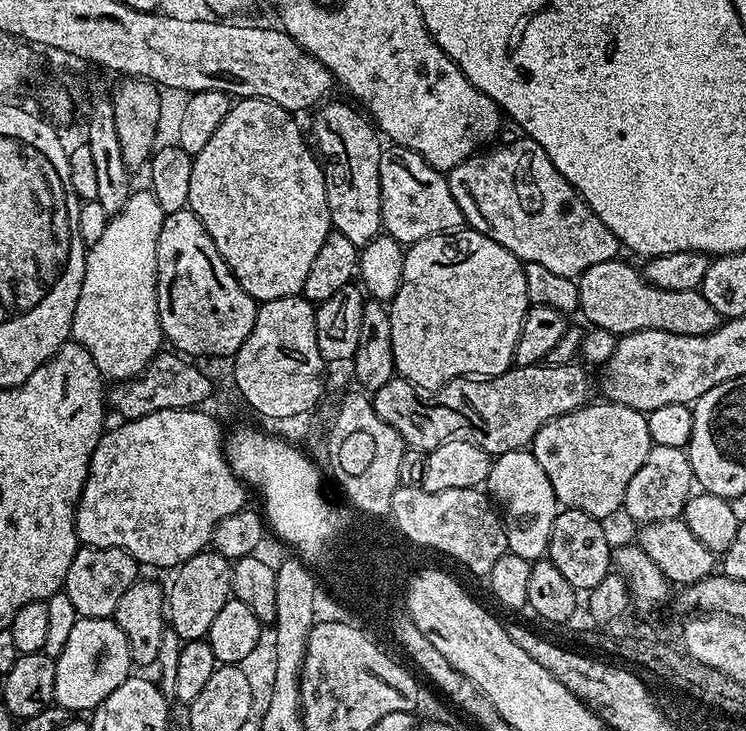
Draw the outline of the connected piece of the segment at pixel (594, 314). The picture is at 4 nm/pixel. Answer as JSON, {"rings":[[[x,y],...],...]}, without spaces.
{"rings":[[[624,258],[598,262],[578,278],[579,311],[592,328],[617,334],[642,330],[666,330],[670,334],[701,336],[710,334],[722,323],[722,317],[706,302],[699,290],[664,290],[644,277],[639,267],[631,268]]]}

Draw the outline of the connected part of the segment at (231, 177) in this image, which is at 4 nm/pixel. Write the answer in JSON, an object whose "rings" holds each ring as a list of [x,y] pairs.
{"rings":[[[240,98],[233,103],[231,110],[222,118],[218,130],[210,137],[210,142],[202,146],[200,153],[192,157],[192,169],[190,170],[190,194],[188,195],[188,207],[192,213],[206,226],[218,254],[226,262],[226,266],[234,274],[234,278],[250,294],[253,300],[263,302],[274,298],[286,298],[287,296],[298,296],[304,291],[306,274],[310,274],[310,266],[314,266],[314,258],[318,255],[318,249],[322,242],[326,242],[326,234],[333,231],[330,210],[328,209],[328,182],[326,173],[318,159],[317,153],[304,141],[300,128],[296,125],[297,117],[287,112],[282,106],[278,106],[269,100],[257,100],[255,98]]]}

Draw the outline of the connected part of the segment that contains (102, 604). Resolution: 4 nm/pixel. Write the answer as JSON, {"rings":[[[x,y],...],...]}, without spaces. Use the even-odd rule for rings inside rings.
{"rings":[[[77,547],[74,562],[66,570],[63,592],[74,602],[74,610],[80,618],[108,618],[113,615],[122,594],[138,579],[138,561],[121,548]]]}

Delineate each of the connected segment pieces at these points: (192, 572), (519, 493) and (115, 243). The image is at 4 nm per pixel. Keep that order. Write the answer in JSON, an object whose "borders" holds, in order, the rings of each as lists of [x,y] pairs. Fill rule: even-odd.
{"borders":[[[[205,550],[175,569],[173,576],[176,577],[172,580],[172,589],[169,587],[166,592],[167,623],[184,642],[203,640],[210,630],[210,622],[214,622],[218,610],[232,596],[232,564],[216,551]]],[[[530,450],[495,457],[486,488],[502,513],[504,530],[508,534],[508,551],[529,562],[541,559],[548,550],[550,530],[554,530],[558,501],[554,486],[550,486],[550,478],[546,478],[546,470],[538,466],[538,458],[534,458]]],[[[150,190],[133,191],[126,206],[108,221],[105,233],[85,253],[82,290],[72,319],[73,341],[86,347],[108,382],[136,378],[163,347],[164,339],[157,312],[157,246],[166,213]]]]}

